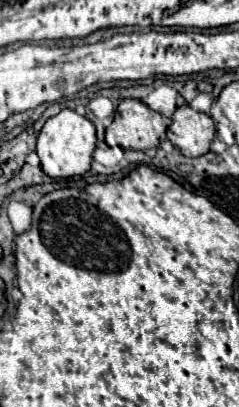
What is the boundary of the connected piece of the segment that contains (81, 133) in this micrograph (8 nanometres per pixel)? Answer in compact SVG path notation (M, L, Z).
M62 109L56 117L50 117L36 143L36 153L40 157L40 165L48 177L54 179L68 179L74 175L84 175L90 171L92 163L92 153L96 147L96 129L94 123L82 115L78 115L72 109Z

